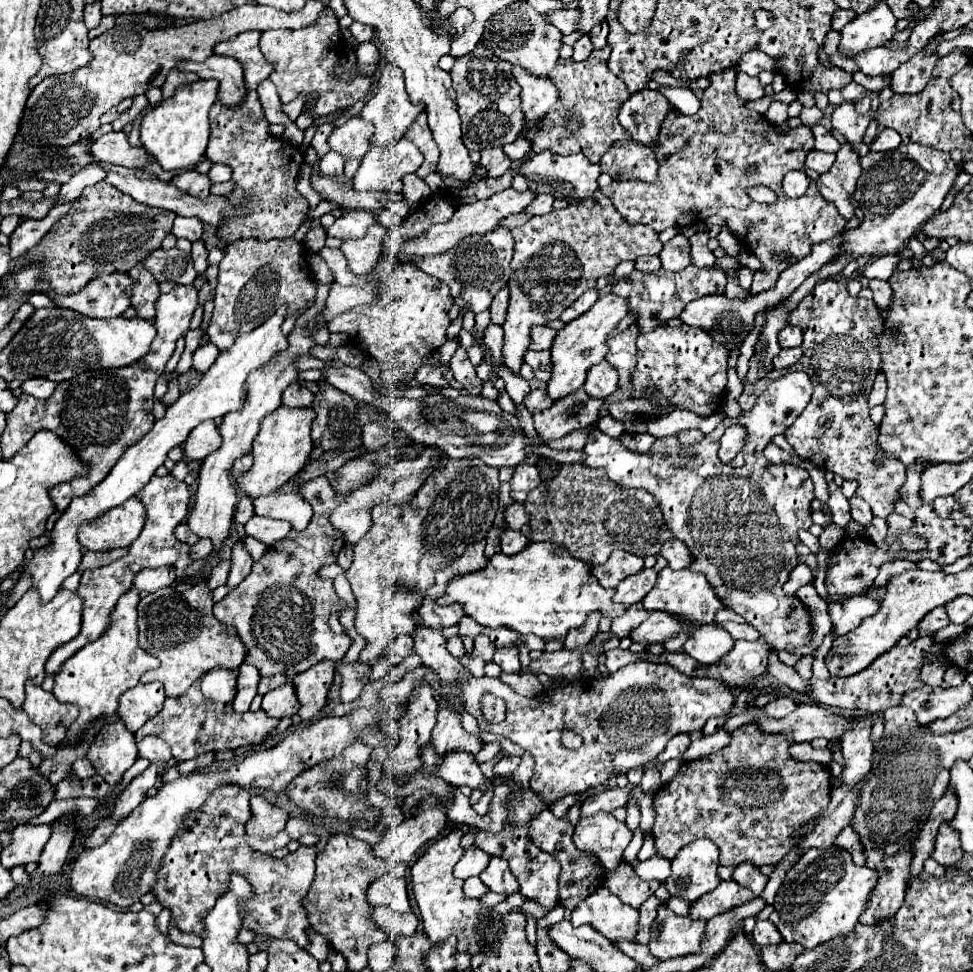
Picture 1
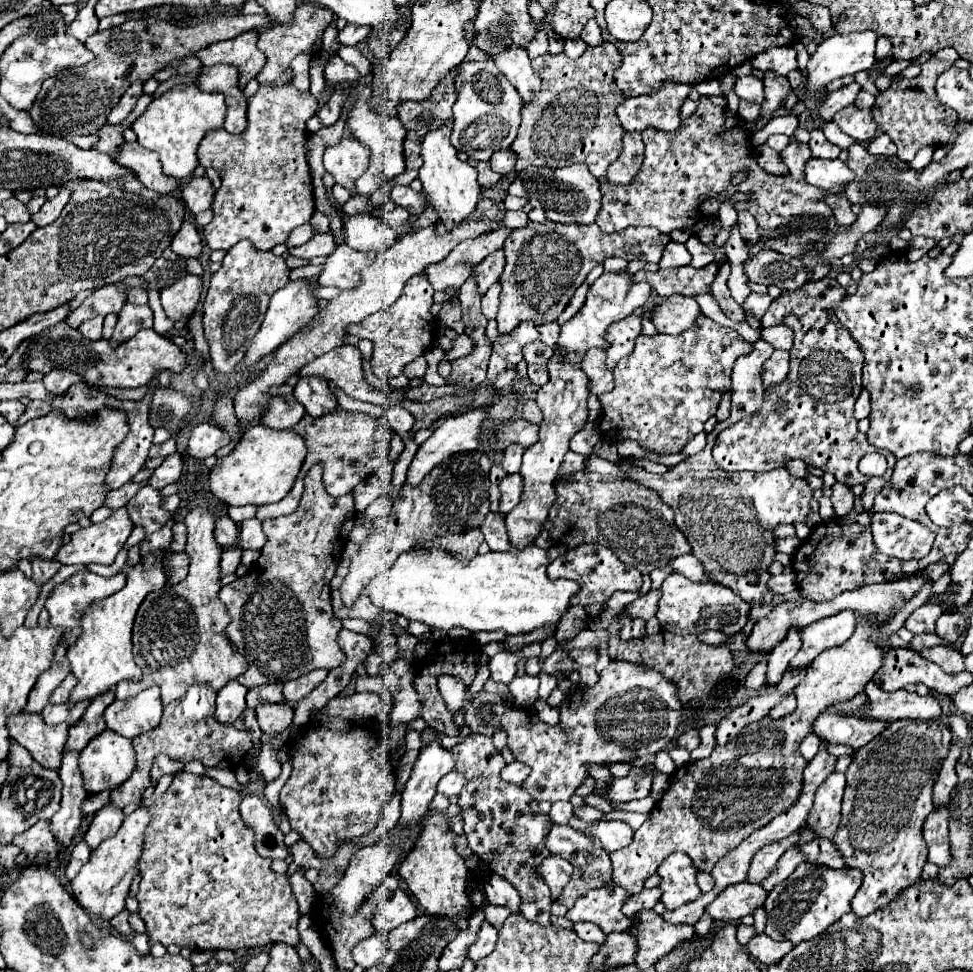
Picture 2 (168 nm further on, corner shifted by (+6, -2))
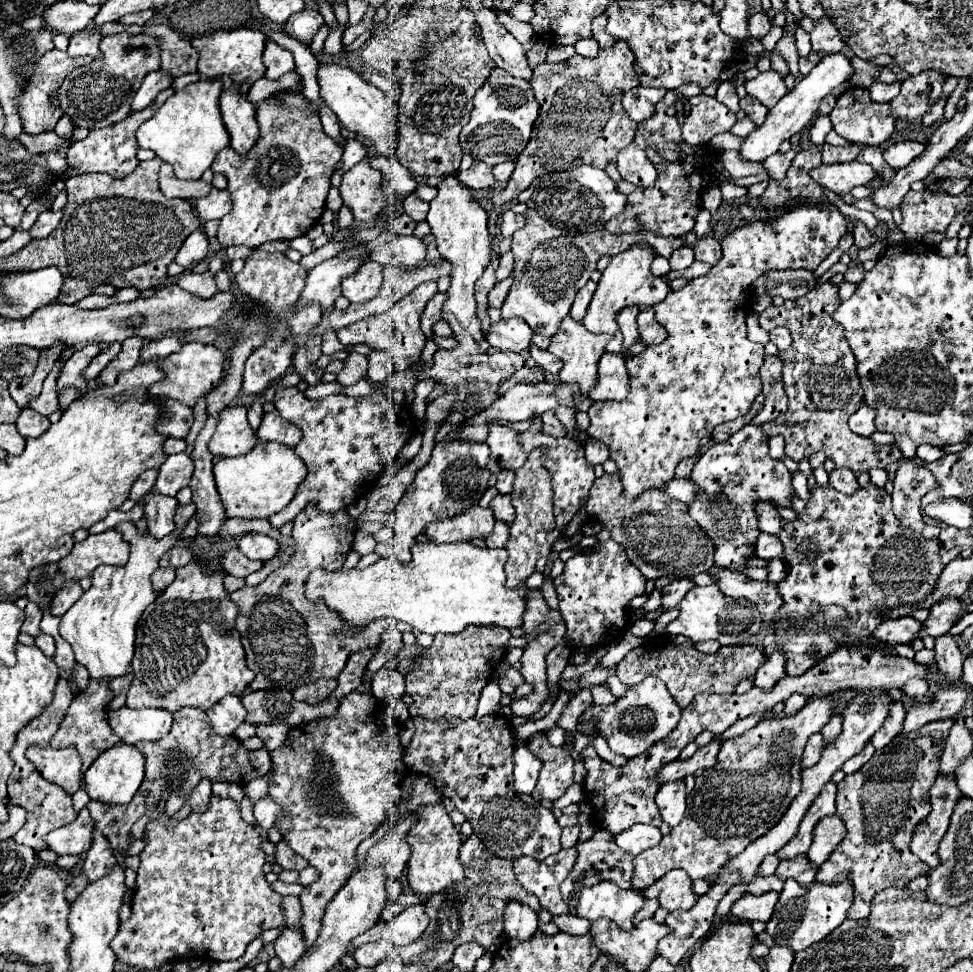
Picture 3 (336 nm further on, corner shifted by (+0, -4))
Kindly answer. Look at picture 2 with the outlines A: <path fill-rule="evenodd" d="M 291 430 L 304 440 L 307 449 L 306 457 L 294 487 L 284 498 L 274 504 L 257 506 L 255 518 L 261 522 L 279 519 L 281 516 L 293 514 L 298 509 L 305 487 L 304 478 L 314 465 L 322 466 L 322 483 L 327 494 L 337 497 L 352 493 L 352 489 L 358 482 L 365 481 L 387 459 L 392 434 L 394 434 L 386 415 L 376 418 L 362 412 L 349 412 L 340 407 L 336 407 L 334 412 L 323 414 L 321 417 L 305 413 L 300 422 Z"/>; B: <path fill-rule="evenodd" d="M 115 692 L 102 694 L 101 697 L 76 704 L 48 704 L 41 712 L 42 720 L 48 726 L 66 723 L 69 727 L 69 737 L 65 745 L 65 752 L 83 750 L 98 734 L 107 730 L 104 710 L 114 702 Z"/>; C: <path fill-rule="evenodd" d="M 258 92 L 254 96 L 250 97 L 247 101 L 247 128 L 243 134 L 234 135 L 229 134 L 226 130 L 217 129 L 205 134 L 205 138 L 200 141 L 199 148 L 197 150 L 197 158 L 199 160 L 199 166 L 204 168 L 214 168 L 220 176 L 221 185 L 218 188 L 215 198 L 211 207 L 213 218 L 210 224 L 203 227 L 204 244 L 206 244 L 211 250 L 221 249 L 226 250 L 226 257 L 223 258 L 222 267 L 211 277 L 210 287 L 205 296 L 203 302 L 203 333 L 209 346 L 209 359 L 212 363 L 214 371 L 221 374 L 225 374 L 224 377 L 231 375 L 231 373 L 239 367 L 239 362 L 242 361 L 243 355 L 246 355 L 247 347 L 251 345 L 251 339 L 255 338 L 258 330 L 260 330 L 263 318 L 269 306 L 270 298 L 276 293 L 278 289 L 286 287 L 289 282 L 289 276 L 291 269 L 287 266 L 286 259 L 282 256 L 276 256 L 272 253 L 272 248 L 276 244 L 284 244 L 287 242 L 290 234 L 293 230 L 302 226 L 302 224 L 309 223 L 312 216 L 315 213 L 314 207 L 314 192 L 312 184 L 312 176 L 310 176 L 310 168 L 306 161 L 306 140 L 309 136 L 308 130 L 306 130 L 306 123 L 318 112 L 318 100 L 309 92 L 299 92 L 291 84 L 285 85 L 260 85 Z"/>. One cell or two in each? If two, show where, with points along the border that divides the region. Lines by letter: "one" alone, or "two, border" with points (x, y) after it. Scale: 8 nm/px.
A: one
B: two, border (90, 700), (79, 720), (69, 727)
C: two, border (227, 251), (237, 241), (245, 238), (258, 249), (271, 251)

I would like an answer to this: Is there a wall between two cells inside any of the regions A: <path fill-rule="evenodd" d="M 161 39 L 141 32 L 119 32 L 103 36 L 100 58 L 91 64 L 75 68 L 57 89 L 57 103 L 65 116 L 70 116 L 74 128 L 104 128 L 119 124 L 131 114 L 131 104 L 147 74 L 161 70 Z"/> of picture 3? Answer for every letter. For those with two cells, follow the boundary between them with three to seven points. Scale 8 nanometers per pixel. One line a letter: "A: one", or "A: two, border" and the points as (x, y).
A: one

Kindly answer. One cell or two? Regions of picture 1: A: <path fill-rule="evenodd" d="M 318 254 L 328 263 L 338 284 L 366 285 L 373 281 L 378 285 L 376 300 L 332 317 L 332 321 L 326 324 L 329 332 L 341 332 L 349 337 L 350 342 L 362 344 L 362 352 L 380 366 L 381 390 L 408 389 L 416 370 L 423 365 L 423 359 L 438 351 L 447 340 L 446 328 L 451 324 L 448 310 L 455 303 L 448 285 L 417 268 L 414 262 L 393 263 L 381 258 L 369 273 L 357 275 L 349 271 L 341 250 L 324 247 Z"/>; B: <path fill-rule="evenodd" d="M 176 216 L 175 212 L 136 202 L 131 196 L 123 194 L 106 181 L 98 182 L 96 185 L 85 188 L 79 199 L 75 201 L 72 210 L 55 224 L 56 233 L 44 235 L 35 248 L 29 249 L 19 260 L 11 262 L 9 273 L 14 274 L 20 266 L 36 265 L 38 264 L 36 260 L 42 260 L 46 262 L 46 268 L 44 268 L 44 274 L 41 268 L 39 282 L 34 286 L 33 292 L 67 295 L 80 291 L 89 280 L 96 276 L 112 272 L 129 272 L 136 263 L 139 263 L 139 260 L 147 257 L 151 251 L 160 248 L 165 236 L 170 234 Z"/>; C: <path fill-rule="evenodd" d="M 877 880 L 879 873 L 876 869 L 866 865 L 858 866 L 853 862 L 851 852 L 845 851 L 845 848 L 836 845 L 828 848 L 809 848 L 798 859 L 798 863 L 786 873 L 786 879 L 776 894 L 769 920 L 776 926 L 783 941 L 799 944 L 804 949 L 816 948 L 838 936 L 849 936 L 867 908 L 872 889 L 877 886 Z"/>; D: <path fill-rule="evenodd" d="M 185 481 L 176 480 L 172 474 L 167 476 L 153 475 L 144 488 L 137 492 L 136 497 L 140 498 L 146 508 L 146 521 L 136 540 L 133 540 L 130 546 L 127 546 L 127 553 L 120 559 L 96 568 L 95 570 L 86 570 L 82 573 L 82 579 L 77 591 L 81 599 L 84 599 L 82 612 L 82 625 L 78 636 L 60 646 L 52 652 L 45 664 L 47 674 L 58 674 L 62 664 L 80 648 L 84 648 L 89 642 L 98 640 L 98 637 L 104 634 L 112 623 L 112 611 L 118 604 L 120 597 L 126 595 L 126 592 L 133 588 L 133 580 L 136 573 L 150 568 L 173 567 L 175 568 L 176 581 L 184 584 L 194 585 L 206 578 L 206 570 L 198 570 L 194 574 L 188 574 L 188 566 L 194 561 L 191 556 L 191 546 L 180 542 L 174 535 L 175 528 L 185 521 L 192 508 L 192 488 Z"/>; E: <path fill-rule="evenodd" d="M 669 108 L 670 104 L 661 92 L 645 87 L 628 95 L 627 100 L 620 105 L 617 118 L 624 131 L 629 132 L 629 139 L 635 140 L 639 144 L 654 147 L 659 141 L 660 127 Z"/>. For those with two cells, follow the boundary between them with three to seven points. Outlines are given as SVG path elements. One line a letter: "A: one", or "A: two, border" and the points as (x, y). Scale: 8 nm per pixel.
A: one
B: one
C: one
D: one
E: one

